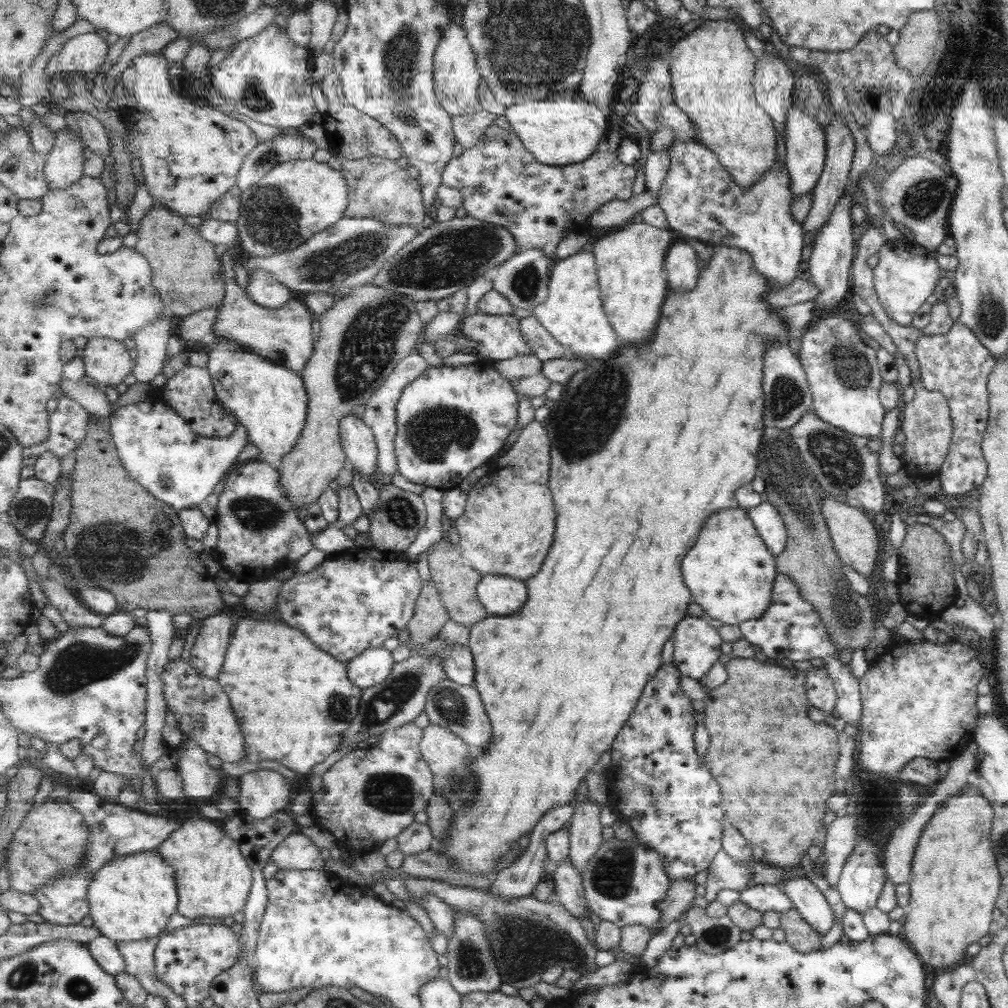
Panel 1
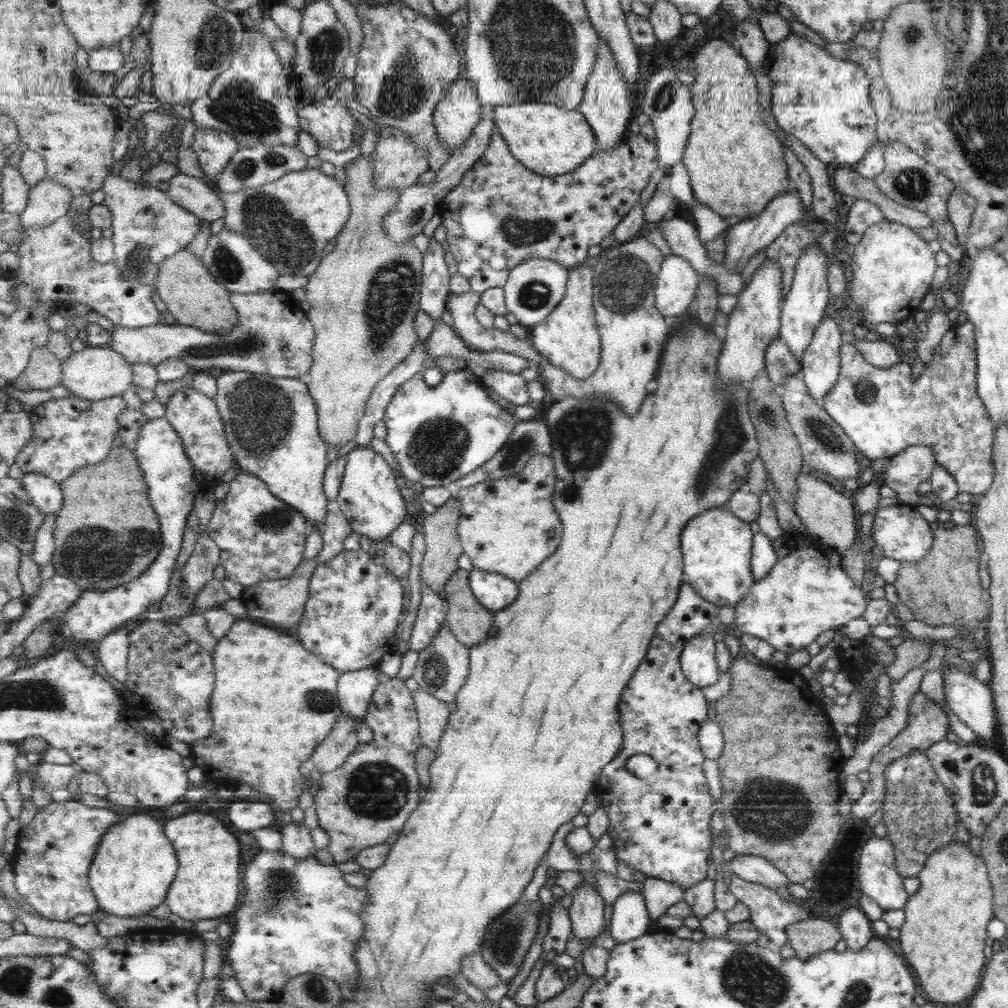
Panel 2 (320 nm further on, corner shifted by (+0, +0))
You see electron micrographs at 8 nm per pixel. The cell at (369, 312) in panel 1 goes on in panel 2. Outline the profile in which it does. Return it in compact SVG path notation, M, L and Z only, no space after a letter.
M374 153L367 157L358 155L351 162L348 162L346 166L346 181L344 187L348 191L350 202L352 205L352 216L348 220L348 224L344 226L343 232L341 232L336 239L334 249L325 255L325 258L321 261L321 266L317 267L317 272L310 275L309 284L306 287L306 300L310 305L310 310L307 312L310 321L316 330L316 342L314 343L314 361L310 374L306 377L309 388L312 392L313 398L316 400L316 405L319 410L320 416L320 433L322 437L328 442L329 446L341 447L345 446L349 440L353 440L358 433L360 420L365 416L365 409L369 397L373 394L373 391L377 388L381 381L400 365L416 348L418 340L420 340L417 334L416 316L420 312L420 298L422 297L423 289L423 276L424 276L424 253L422 253L414 244L414 241L409 239L404 243L393 242L393 239L386 233L384 229L384 220L388 217L388 214L392 212L400 201L400 196L403 190L396 188L378 189L376 185L376 172L374 171Z

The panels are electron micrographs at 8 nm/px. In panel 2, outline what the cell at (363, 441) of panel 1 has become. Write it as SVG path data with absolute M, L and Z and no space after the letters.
M358 446L347 453L348 463L342 488L336 503L355 533L373 541L388 543L388 539L413 512L406 492L398 485L396 473L371 447Z

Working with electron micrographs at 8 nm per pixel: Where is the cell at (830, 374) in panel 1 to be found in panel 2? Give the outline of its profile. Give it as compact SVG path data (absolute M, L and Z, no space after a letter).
M967 320L964 323L954 323L939 341L939 344L933 349L932 360L927 363L919 376L916 379L911 379L911 365L899 362L890 366L888 369L880 369L865 362L860 352L854 349L851 341L844 341L839 347L839 372L835 384L830 388L830 391L822 398L822 409L827 413L827 416L848 436L852 441L853 446L857 451L861 452L865 458L869 460L883 459L892 457L905 447L921 446L929 447L931 449L934 461L939 466L942 466L948 473L953 476L953 481L956 483L959 493L966 493L968 495L984 494L991 485L993 479L993 461L992 461L992 442L994 439L994 425L988 419L985 407L981 404L976 393L976 352L974 345L974 326Z

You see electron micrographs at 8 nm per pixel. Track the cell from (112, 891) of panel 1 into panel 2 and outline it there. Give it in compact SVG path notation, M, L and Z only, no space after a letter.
M147 814L129 815L120 823L110 826L103 835L96 857L90 866L90 885L100 902L100 908L109 915L131 918L141 917L153 908L161 906L180 869L175 854L173 843L165 836L163 826Z

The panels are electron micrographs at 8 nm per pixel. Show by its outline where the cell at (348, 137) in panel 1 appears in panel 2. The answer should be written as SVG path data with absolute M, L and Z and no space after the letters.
M342 77L339 80L336 93L318 104L312 101L299 110L300 127L315 137L319 147L332 149L337 154L344 152L344 150L351 148L353 138L355 138L355 126L357 126L357 118L351 116L351 112L347 109L347 102L352 100L355 100L353 81Z

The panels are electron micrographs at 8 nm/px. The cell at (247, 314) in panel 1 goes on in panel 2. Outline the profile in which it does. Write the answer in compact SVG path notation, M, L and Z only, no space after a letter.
M276 288L264 293L232 293L231 299L240 316L240 324L226 334L213 334L196 326L179 324L157 323L136 329L114 324L110 343L103 346L120 352L132 365L141 362L157 366L170 358L180 358L199 370L219 368L306 379L313 366L316 330L309 314L301 310L301 301L293 299L288 291Z

